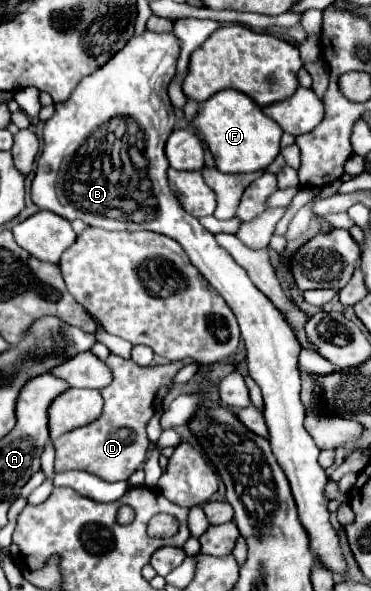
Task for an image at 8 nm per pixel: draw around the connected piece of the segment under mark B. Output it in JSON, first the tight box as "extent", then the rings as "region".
{"extent":[32,30,348,574],"region":[[[146,30],[140,36],[132,36],[132,40],[128,40],[128,44],[120,52],[116,52],[112,60],[108,60],[94,74],[86,76],[74,88],[72,96],[64,104],[56,106],[54,116],[44,124],[44,134],[42,134],[44,150],[40,154],[36,176],[32,182],[32,202],[40,210],[50,210],[66,220],[80,218],[90,226],[100,226],[106,230],[150,230],[150,232],[170,236],[182,244],[192,264],[222,294],[222,298],[228,302],[228,306],[238,318],[240,332],[246,342],[248,372],[254,378],[254,382],[260,386],[264,396],[264,418],[270,432],[268,440],[280,468],[284,470],[290,482],[292,496],[298,508],[298,518],[310,538],[310,550],[314,552],[316,562],[320,562],[332,574],[346,574],[348,564],[340,548],[338,534],[330,524],[328,498],[326,498],[328,476],[324,468],[318,464],[320,448],[304,428],[306,412],[300,402],[300,368],[298,368],[300,344],[294,338],[284,314],[272,304],[268,296],[264,296],[252,284],[246,270],[238,266],[234,258],[216,242],[214,234],[204,230],[194,216],[188,216],[180,208],[180,202],[176,200],[174,192],[168,186],[168,178],[166,178],[168,160],[164,154],[164,144],[174,128],[176,116],[170,100],[166,98],[166,86],[174,78],[178,54],[180,54],[180,40],[174,36],[174,32]]]}

